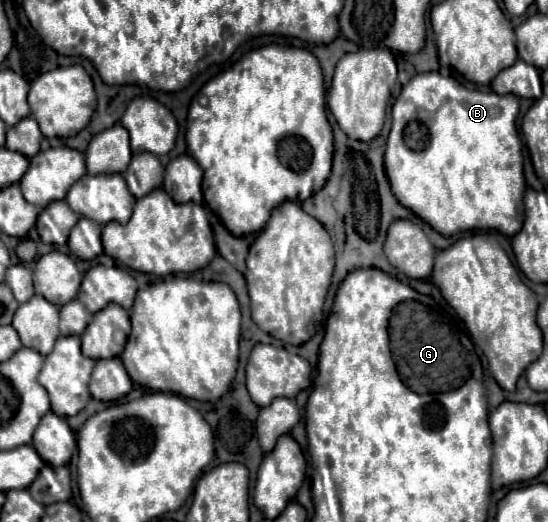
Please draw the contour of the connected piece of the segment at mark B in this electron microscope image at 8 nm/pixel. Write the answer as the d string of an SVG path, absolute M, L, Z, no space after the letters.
M425 72L413 76L411 82L403 86L391 114L393 126L385 150L385 174L389 176L393 194L405 208L415 212L441 236L472 230L499 230L513 236L521 230L526 183L521 156L523 144L517 132L517 96L471 90L455 78L445 78L439 72Z

